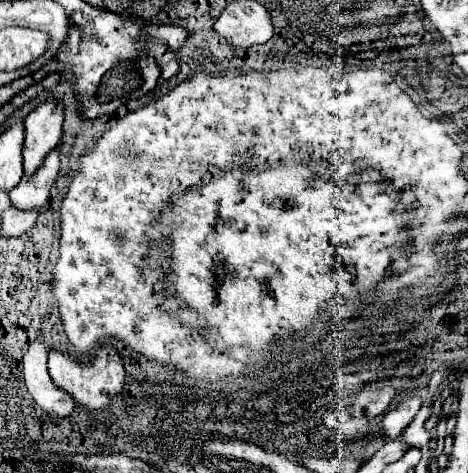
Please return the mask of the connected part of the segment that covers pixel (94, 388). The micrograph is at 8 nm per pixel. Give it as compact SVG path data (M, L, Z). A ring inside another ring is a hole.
M102 347L90 365L70 361L68 355L52 349L48 353L48 371L54 385L66 391L86 411L104 411L124 389L124 367L114 347Z

